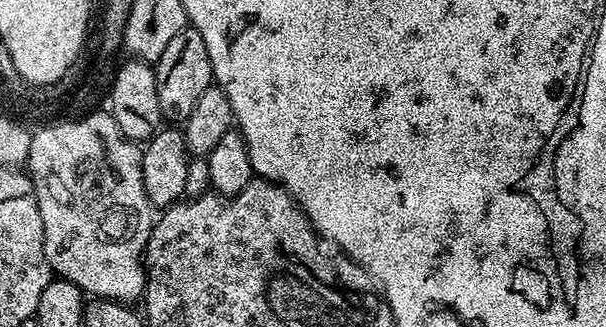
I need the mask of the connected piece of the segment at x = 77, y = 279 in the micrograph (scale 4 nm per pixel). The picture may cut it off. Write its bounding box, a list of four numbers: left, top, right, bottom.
[26,113,153,301]

